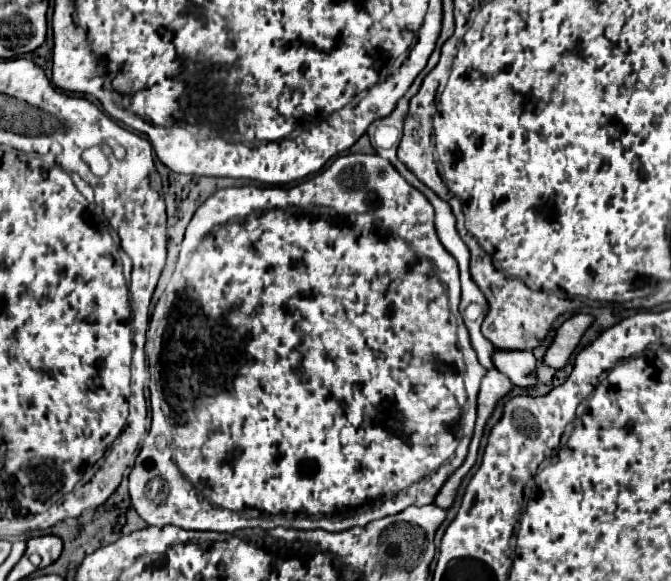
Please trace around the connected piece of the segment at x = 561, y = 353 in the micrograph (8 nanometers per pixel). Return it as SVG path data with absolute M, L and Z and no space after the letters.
M573 314L569 316L557 330L555 330L555 336L543 356L543 364L545 366L551 366L555 370L563 368L567 358L571 356L571 352L575 350L575 346L579 344L583 332L591 326L593 322L593 316L589 314Z

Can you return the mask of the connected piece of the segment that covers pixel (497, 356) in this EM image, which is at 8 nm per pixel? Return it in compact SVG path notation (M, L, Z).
M495 348L493 364L499 372L503 372L519 388L529 388L537 382L535 380L537 358L527 350L499 350L499 348Z

